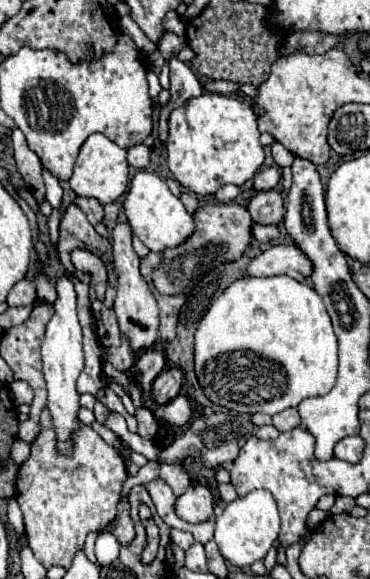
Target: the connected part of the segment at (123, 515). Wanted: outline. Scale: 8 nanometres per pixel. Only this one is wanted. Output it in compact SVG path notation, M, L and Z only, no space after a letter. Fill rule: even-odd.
M119 500L117 504L117 516L115 516L115 528L111 530L115 534L115 538L125 546L135 538L135 530L133 530L133 522L129 518L129 502L127 500Z

